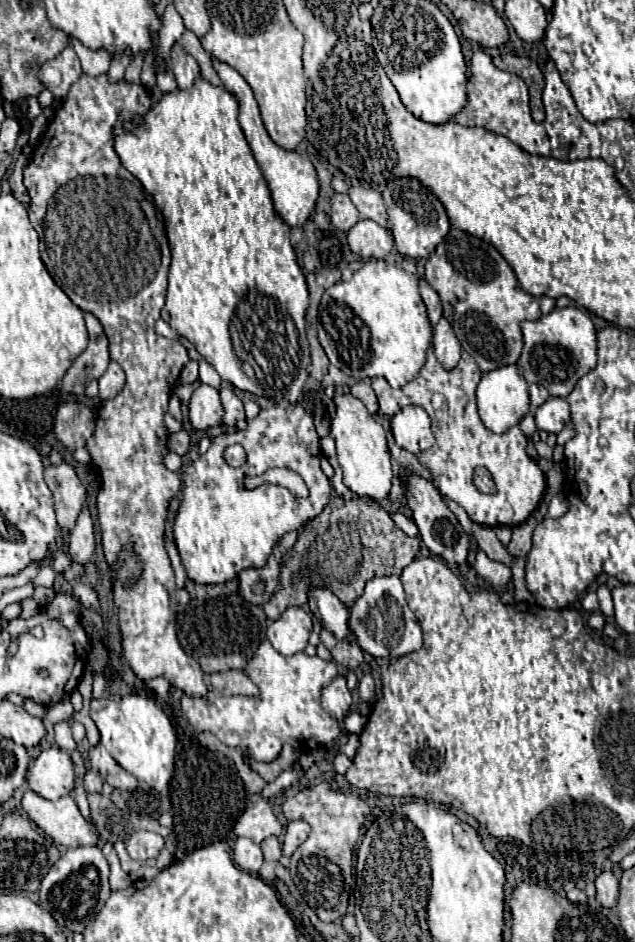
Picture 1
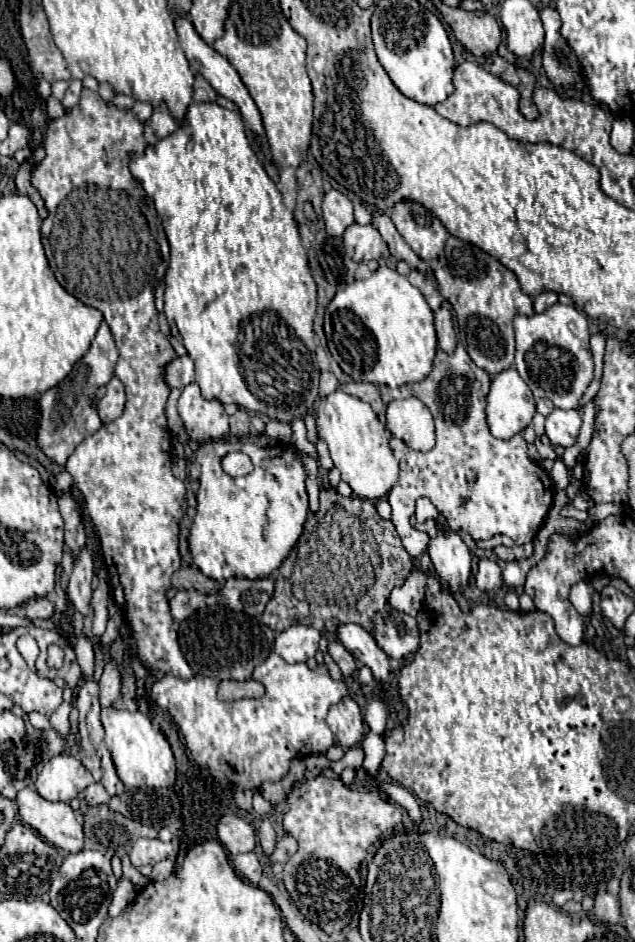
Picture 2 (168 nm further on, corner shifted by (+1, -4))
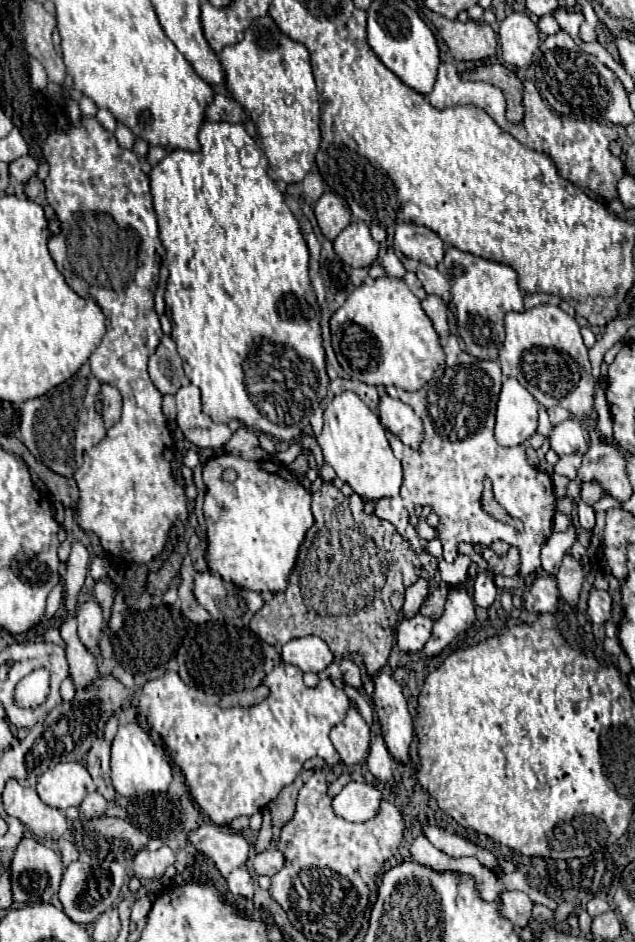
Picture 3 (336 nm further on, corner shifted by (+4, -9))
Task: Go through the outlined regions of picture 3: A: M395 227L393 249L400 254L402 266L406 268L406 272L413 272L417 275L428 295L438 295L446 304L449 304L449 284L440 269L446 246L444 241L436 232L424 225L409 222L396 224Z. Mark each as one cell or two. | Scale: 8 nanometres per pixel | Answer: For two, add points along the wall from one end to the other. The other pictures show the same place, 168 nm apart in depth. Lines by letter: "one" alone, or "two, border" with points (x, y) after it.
A: two, border (400, 255), (410, 256), (430, 266), (439, 267)

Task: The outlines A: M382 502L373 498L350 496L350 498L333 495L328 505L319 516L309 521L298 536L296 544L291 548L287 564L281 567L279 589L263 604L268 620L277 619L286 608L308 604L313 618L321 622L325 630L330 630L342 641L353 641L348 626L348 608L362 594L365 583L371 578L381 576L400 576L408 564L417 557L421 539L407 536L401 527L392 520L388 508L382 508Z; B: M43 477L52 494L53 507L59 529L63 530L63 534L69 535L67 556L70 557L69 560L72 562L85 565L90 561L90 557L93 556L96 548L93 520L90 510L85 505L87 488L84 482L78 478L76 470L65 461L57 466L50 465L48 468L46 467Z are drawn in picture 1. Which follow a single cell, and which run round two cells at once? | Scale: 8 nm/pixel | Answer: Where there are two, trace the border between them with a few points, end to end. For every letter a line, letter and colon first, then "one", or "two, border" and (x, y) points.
A: two, border (307, 603), (307, 592), (313, 585), (317, 585), (325, 586), (347, 605)
B: two, border (85, 505), (75, 517), (72, 529), (67, 533)

